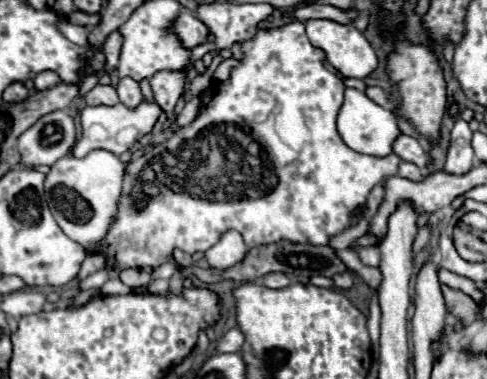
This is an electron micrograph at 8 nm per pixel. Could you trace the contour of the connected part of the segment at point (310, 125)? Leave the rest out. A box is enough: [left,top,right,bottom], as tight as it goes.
[89,22,399,268]

